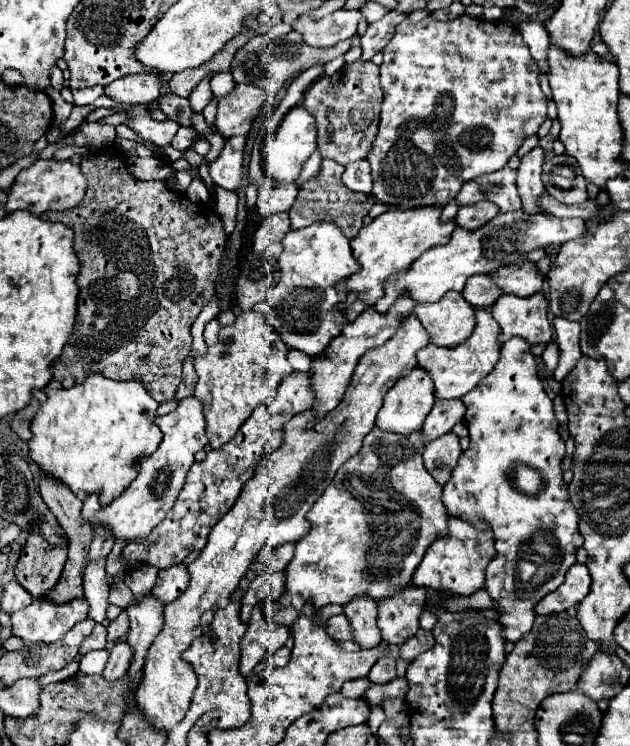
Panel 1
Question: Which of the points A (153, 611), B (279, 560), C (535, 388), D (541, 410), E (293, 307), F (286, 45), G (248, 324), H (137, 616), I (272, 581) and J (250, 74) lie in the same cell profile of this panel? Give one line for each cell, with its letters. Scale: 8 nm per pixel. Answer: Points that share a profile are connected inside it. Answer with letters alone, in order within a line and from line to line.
A H
B
C D
E
F J
G
I

